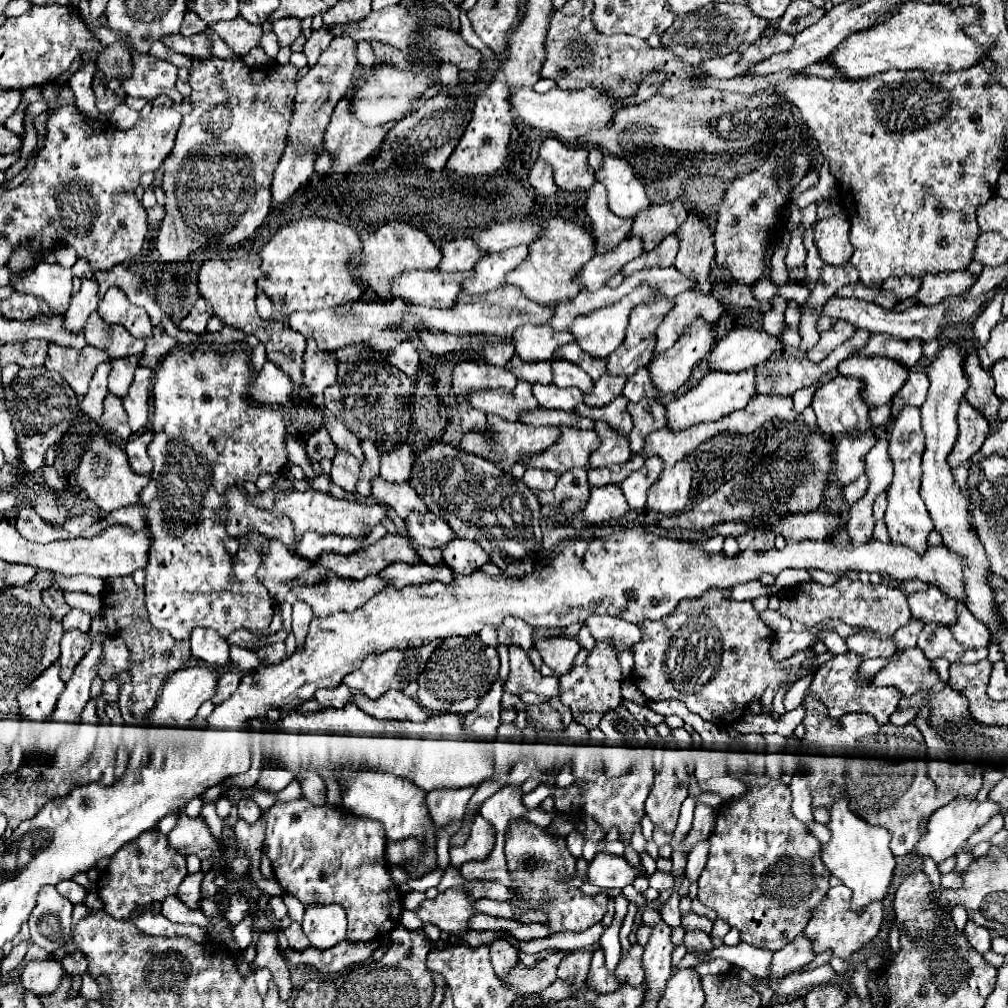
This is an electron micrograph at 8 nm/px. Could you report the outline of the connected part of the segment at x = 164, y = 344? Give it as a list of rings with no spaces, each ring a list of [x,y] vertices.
[[[153,327],[153,335],[147,337],[145,343],[147,343],[147,347],[145,347],[141,365],[143,365],[143,367],[151,367],[151,369],[153,369],[163,357],[167,357],[167,355],[175,349],[175,345],[177,345],[177,341],[171,339],[171,337],[165,333],[163,327]]]

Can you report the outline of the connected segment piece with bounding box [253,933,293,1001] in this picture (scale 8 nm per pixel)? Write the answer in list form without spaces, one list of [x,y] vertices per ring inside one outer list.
[[[261,933],[255,947],[257,947],[257,957],[255,957],[253,965],[265,967],[265,969],[271,971],[273,981],[279,987],[281,999],[287,1001],[291,997],[291,991],[293,991],[293,985],[291,985],[291,979],[289,979],[291,973],[289,973],[289,967],[285,965],[285,959],[283,959],[281,951],[277,949],[275,933]]]

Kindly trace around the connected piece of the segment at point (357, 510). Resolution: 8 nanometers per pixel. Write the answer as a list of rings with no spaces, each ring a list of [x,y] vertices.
[[[275,485],[261,493],[259,497],[253,497],[249,495],[249,503],[259,507],[259,509],[265,509],[269,511],[271,515],[275,517],[287,517],[291,519],[293,523],[293,529],[295,529],[295,547],[299,545],[301,541],[301,535],[305,531],[315,531],[315,533],[337,533],[337,535],[357,535],[359,531],[371,531],[377,523],[381,523],[381,519],[385,517],[385,507],[383,505],[361,505],[361,503],[355,503],[351,499],[335,499],[331,497],[329,493],[321,493],[321,491],[315,491],[315,489],[309,489],[309,491],[279,491]]]

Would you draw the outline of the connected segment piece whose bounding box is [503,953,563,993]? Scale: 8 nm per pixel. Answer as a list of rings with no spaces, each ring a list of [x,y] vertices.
[[[551,953],[545,959],[535,961],[535,965],[527,967],[521,961],[511,971],[509,977],[503,979],[507,987],[519,987],[519,991],[527,993],[541,993],[557,979],[557,965],[563,959],[563,953]]]

